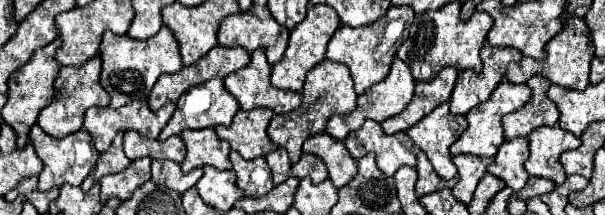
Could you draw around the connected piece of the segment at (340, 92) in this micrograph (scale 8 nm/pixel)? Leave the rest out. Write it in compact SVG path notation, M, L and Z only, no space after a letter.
M321 61L315 69L311 69L311 73L307 73L305 87L301 91L301 107L287 115L275 115L269 123L267 135L275 145L287 149L291 163L297 163L301 157L303 141L315 133L325 131L325 125L333 115L351 113L355 109L355 103L357 103L357 95L353 91L353 79L349 75L347 65L335 65L333 61Z

